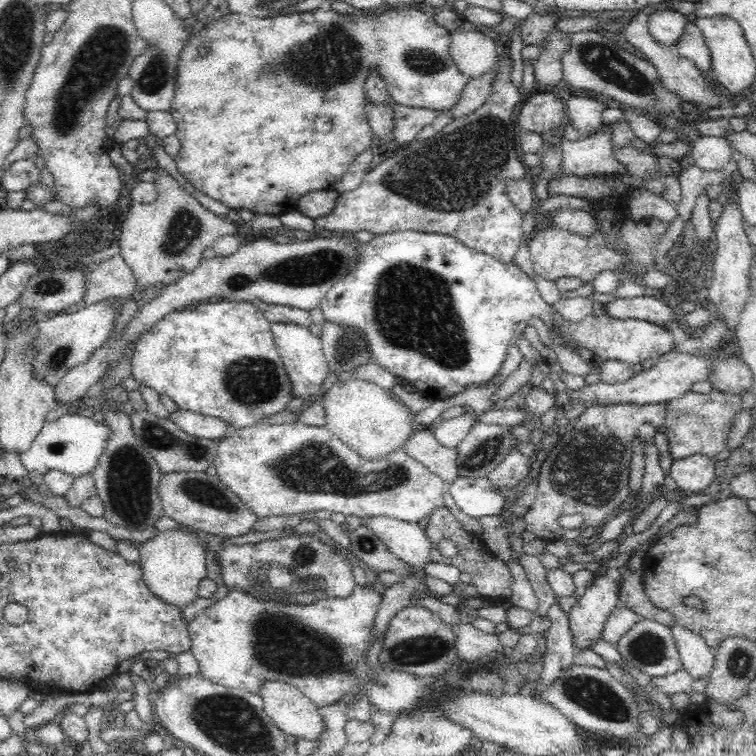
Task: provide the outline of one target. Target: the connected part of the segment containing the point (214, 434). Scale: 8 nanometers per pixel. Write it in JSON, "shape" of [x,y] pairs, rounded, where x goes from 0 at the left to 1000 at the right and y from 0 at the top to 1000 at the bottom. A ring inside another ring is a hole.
{"shape":[[[239,541],[228,545],[222,554],[235,562],[235,566],[241,567],[243,573],[274,581],[296,581],[299,570],[306,562],[294,554],[279,553],[274,549],[261,548],[257,544]]]}

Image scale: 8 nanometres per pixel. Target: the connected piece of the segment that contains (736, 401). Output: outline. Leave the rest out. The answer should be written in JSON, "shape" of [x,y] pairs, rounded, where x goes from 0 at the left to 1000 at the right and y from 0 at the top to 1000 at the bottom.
{"shape":[[[946,515],[931,524],[921,519],[910,519],[901,526],[884,532],[880,577],[886,585],[886,603],[889,610],[931,602],[943,606],[956,598],[963,582],[963,573],[968,569],[974,549],[983,542],[979,522],[963,522]]]}

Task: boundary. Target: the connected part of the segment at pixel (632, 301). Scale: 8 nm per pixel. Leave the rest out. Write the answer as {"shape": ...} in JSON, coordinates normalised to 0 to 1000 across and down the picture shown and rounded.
{"shape":[[[858,392],[836,394],[811,394],[799,403],[799,414],[817,422],[852,422],[862,429],[877,431],[892,426],[903,430],[903,425],[894,422],[889,409],[872,396]]]}

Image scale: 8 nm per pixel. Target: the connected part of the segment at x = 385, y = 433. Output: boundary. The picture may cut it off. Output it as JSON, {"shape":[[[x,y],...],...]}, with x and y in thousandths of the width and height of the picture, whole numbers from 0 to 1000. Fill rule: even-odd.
{"shape":[[[458,503],[458,505],[444,505],[442,511],[429,522],[426,537],[430,541],[430,563],[439,570],[452,586],[467,594],[474,602],[484,608],[500,608],[513,603],[529,590],[536,590],[540,579],[546,573],[545,546],[530,532],[524,530],[520,522],[489,505],[476,505],[476,503]]]}

